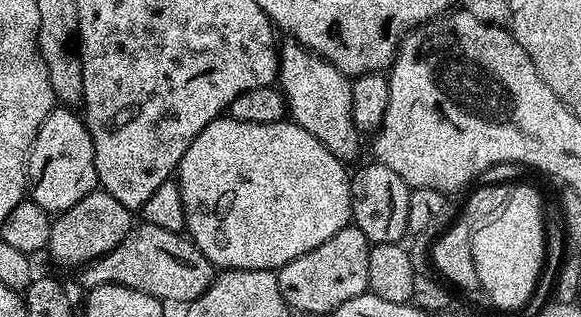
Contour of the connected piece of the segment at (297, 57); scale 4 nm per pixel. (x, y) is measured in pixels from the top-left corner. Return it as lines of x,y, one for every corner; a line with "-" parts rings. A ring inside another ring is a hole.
290,40
284,43
279,50
277,86
287,99
290,121
317,136
317,140
321,140
321,144
325,144
325,148
337,156
337,160
351,164
359,154
361,138
361,132
353,120
352,79
299,43

